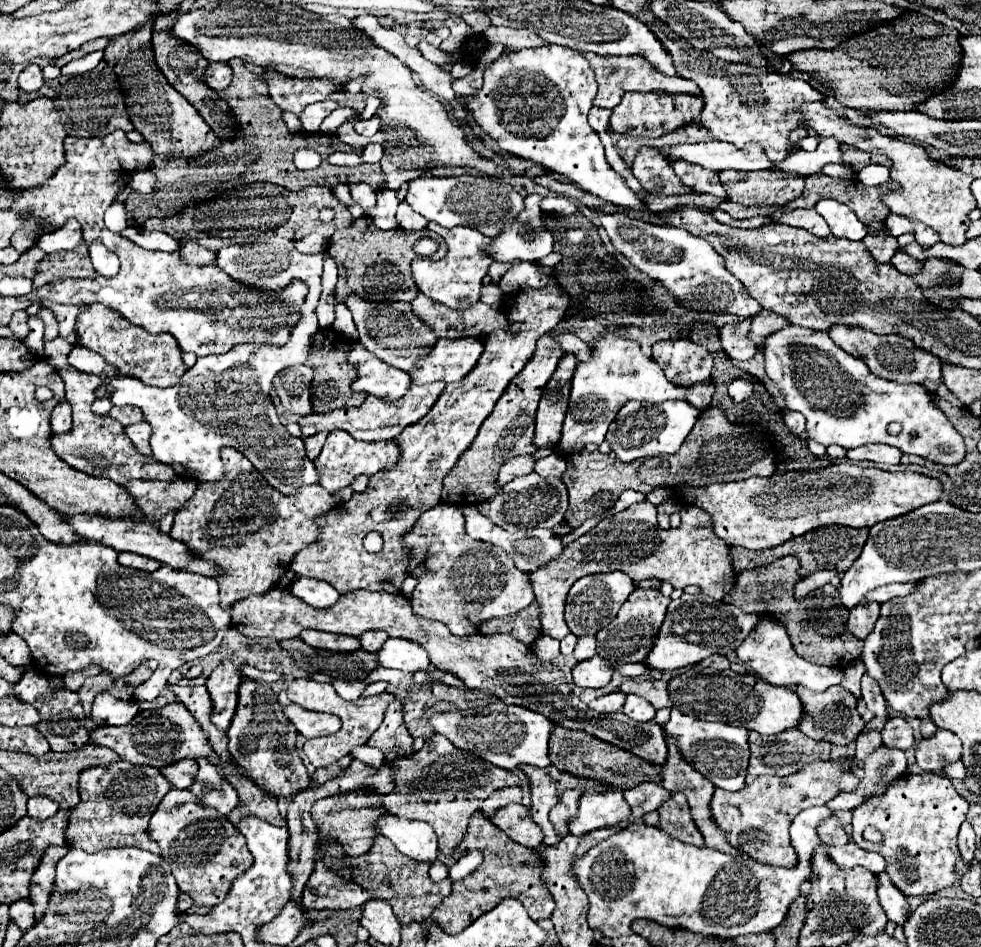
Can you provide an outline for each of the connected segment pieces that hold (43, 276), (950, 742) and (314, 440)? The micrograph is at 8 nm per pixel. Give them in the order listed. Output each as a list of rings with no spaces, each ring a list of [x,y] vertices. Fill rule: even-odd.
[[[84,242],[74,250],[46,254],[32,282],[34,286],[44,286],[64,278],[96,278],[96,270],[90,262]]]
[[[936,730],[928,740],[922,740],[916,746],[916,762],[926,772],[940,772],[946,764],[960,760],[962,744],[948,730]]]
[[[318,432],[318,434],[314,434],[314,436],[308,436],[308,438],[304,438],[304,442],[306,442],[306,454],[308,454],[308,458],[310,460],[314,460],[318,454],[320,454],[320,450],[322,450],[322,446],[324,446],[324,442],[326,442],[326,432]]]

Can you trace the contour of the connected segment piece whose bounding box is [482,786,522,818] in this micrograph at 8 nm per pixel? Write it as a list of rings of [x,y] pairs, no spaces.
[[[516,786],[516,788],[500,788],[496,792],[490,794],[490,798],[484,800],[482,804],[482,814],[486,818],[494,816],[502,806],[506,806],[508,802],[522,802],[522,790]]]

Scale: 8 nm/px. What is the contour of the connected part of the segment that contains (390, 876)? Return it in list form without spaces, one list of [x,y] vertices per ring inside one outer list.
[[[384,836],[376,838],[372,850],[364,854],[364,858],[350,858],[348,866],[356,866],[356,884],[366,888],[374,898],[382,898],[392,904],[400,924],[424,922],[428,914],[432,914],[434,908],[438,908],[440,902],[444,902],[444,898],[448,898],[448,894],[452,892],[448,878],[440,884],[434,884],[428,876],[430,866],[426,862],[404,858],[404,854],[398,852],[396,846],[392,846],[392,842],[388,842],[388,838]]]

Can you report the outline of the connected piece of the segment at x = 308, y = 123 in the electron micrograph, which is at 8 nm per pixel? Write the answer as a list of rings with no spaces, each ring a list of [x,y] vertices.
[[[322,100],[322,102],[316,102],[312,106],[308,106],[302,114],[300,114],[300,120],[302,120],[302,126],[304,130],[308,132],[318,132],[318,126],[320,122],[332,112],[336,110],[340,104],[336,100]]]

